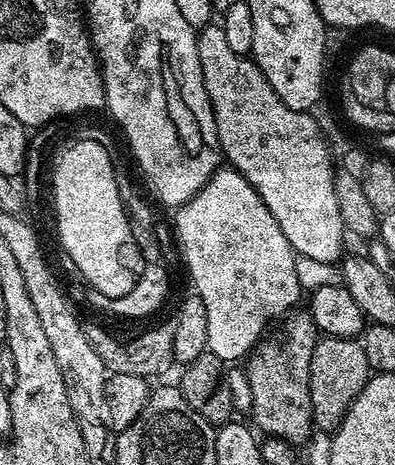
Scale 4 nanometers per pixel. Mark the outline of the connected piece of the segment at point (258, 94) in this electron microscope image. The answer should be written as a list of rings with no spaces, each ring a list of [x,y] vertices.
[[[220,24],[200,27],[197,51],[203,84],[207,88],[215,116],[217,145],[224,161],[238,170],[249,181],[251,188],[255,188],[255,192],[259,192],[263,204],[267,204],[271,216],[275,216],[279,228],[283,228],[283,236],[287,236],[291,248],[300,257],[336,263],[342,257],[341,249],[345,246],[347,231],[343,216],[339,216],[339,203],[335,201],[335,162],[330,155],[329,145],[317,126],[316,117],[304,110],[287,108],[287,104],[275,96],[275,88],[267,84],[267,76],[263,76],[252,57],[231,52]]]

